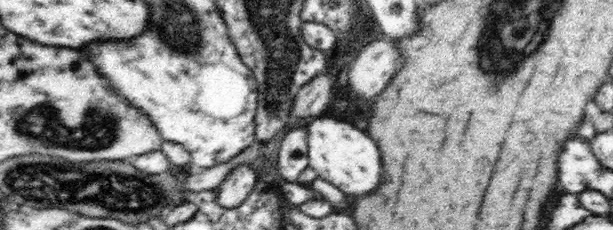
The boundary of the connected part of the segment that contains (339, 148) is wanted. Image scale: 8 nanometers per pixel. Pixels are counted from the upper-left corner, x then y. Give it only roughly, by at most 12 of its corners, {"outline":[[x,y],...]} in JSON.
{"outline":[[324,113],[307,125],[309,167],[347,195],[380,182],[378,146]]}

